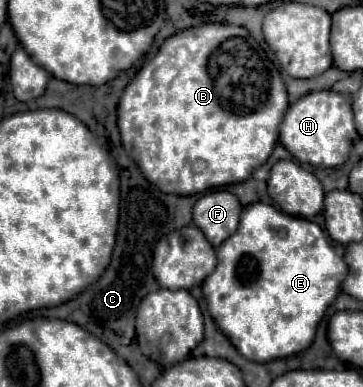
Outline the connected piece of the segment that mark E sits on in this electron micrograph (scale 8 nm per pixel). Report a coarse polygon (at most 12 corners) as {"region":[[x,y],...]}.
{"region":[[244,207],[202,283],[236,351],[308,349],[346,261],[316,223]]}

